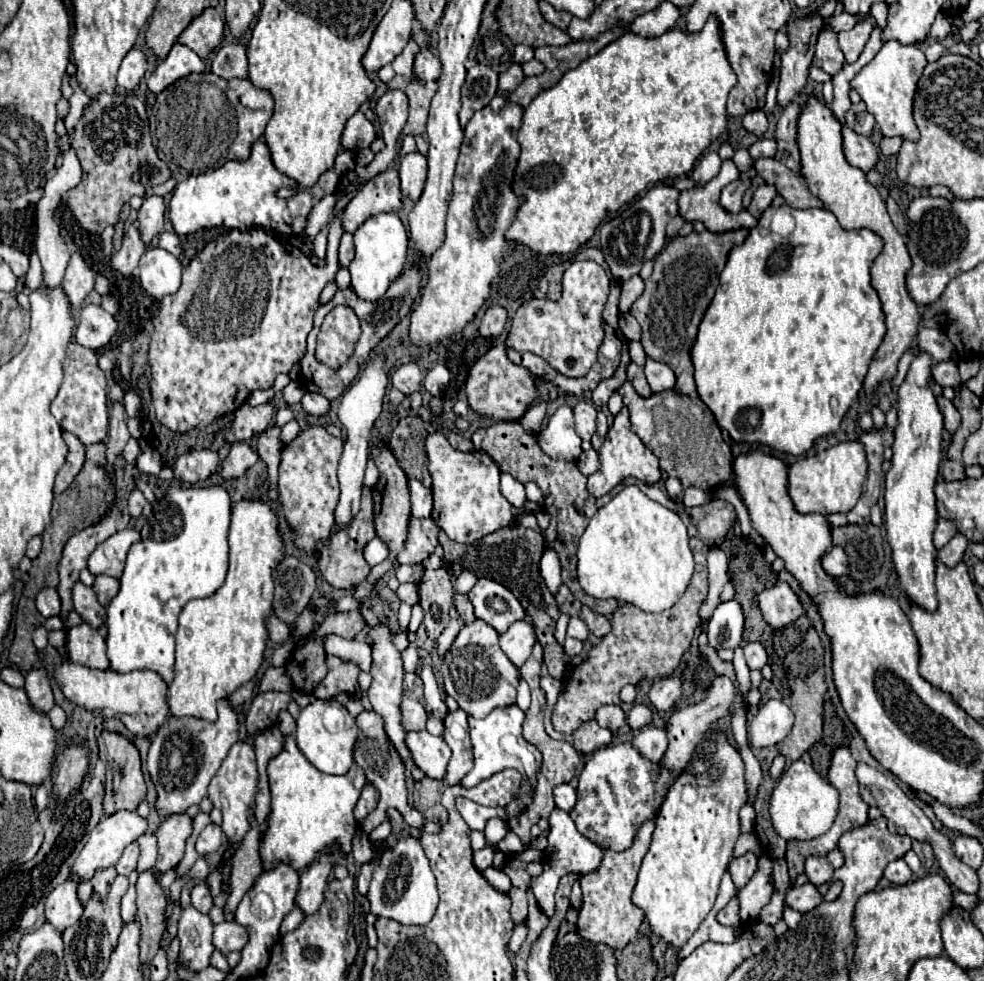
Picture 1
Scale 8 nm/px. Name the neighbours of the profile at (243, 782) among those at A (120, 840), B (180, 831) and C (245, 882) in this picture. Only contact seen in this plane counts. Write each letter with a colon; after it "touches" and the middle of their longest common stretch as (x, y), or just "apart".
A: apart
B: apart
C: touches (246, 831)

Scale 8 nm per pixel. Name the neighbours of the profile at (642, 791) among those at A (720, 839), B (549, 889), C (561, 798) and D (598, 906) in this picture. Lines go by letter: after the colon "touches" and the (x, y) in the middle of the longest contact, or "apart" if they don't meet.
A: touches (665, 796)
B: touches (584, 835)
C: touches (576, 800)
D: touches (633, 839)

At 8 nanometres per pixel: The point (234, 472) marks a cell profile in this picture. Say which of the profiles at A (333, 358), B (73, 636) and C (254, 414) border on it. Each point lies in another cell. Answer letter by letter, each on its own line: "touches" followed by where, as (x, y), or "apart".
A: apart
B: apart
C: touches (241, 439)

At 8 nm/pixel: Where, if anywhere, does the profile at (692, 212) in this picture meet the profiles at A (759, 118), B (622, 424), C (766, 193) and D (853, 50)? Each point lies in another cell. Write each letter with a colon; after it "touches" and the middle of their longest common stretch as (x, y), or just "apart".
A: apart
B: apart
C: touches (752, 215)
D: apart

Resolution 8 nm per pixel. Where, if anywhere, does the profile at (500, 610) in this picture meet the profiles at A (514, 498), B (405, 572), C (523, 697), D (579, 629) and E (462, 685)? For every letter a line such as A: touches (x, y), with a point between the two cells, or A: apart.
A: apart
B: apart
C: apart
D: apart
E: touches (489, 625)

